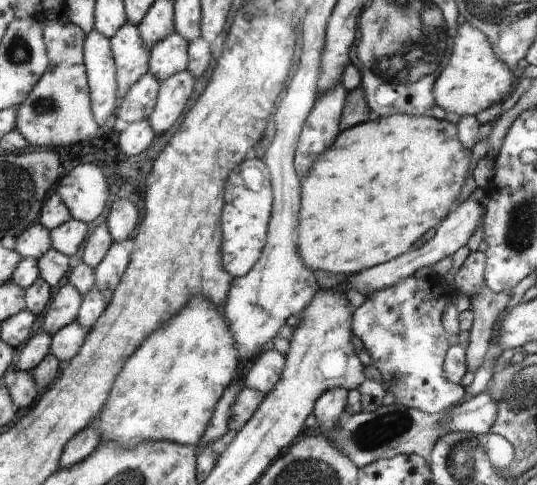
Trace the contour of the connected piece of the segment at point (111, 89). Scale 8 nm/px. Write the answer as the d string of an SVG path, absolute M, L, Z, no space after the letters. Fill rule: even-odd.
M96 29L87 33L83 59L87 67L91 108L94 110L96 122L102 126L116 112L118 100L118 69L109 38Z

